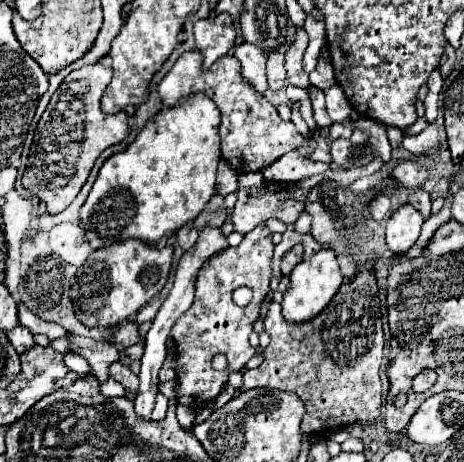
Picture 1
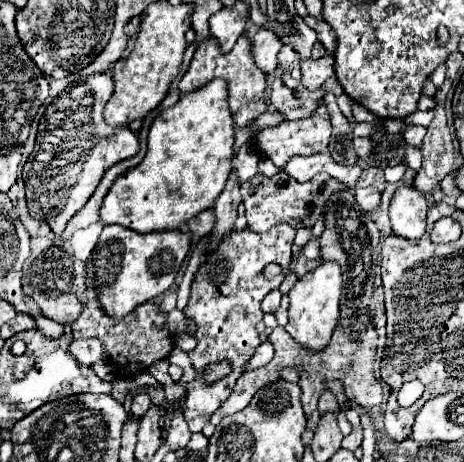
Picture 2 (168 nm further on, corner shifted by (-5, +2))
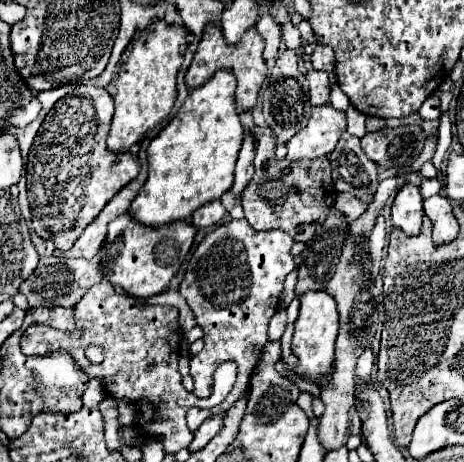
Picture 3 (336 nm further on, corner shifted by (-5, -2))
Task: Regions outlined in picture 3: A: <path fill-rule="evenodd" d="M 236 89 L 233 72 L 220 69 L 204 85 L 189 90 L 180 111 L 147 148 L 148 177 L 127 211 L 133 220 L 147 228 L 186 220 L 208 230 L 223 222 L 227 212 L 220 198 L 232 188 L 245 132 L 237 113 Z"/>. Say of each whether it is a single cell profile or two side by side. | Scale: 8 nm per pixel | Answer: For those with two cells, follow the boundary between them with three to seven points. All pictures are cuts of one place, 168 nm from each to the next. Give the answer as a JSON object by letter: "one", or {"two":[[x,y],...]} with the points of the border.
{"A":{"two":[[219,199],[215,198],[202,204],[191,215],[190,220]]}}

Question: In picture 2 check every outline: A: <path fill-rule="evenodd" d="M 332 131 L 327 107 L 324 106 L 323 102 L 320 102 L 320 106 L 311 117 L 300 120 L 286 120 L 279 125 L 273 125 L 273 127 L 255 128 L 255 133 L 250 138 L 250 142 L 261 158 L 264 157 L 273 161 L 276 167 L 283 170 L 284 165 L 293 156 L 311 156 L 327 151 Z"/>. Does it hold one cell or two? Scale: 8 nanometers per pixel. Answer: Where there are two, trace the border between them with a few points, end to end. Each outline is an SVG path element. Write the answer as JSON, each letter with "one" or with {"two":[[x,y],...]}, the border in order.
{"A":"one"}

